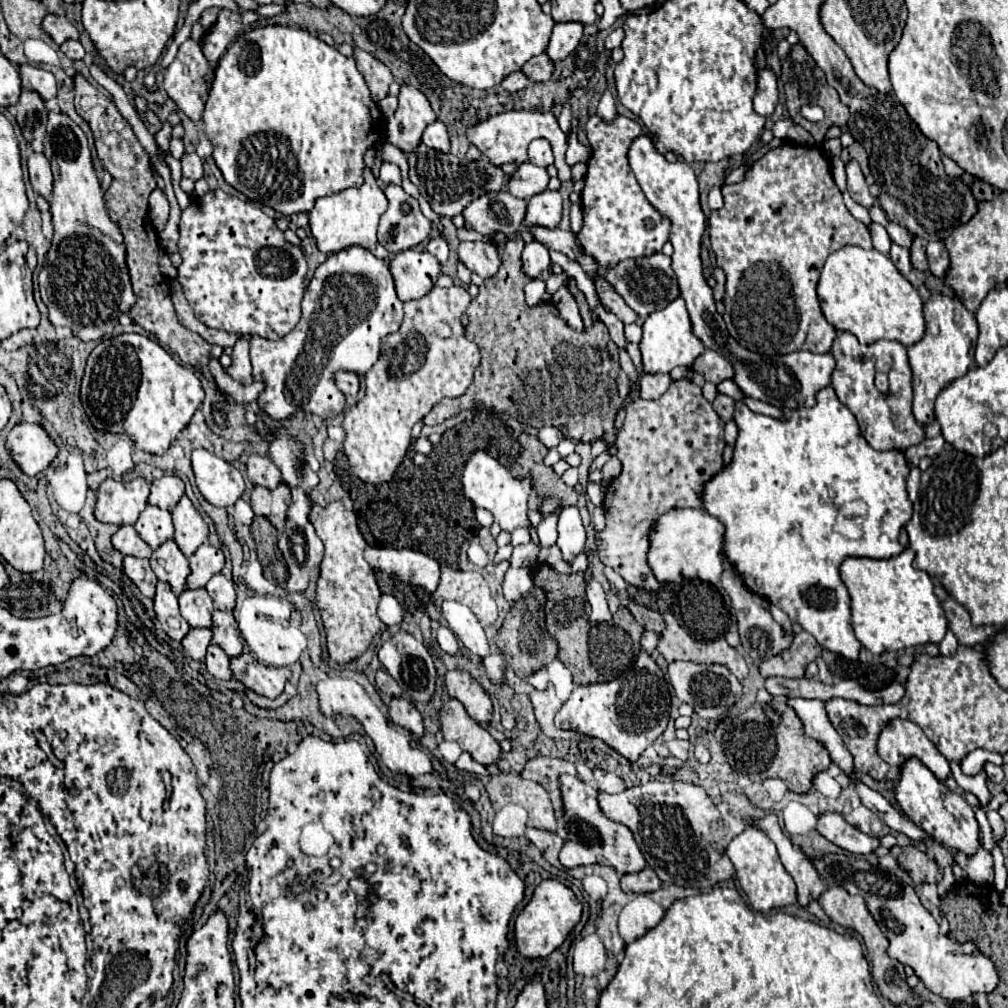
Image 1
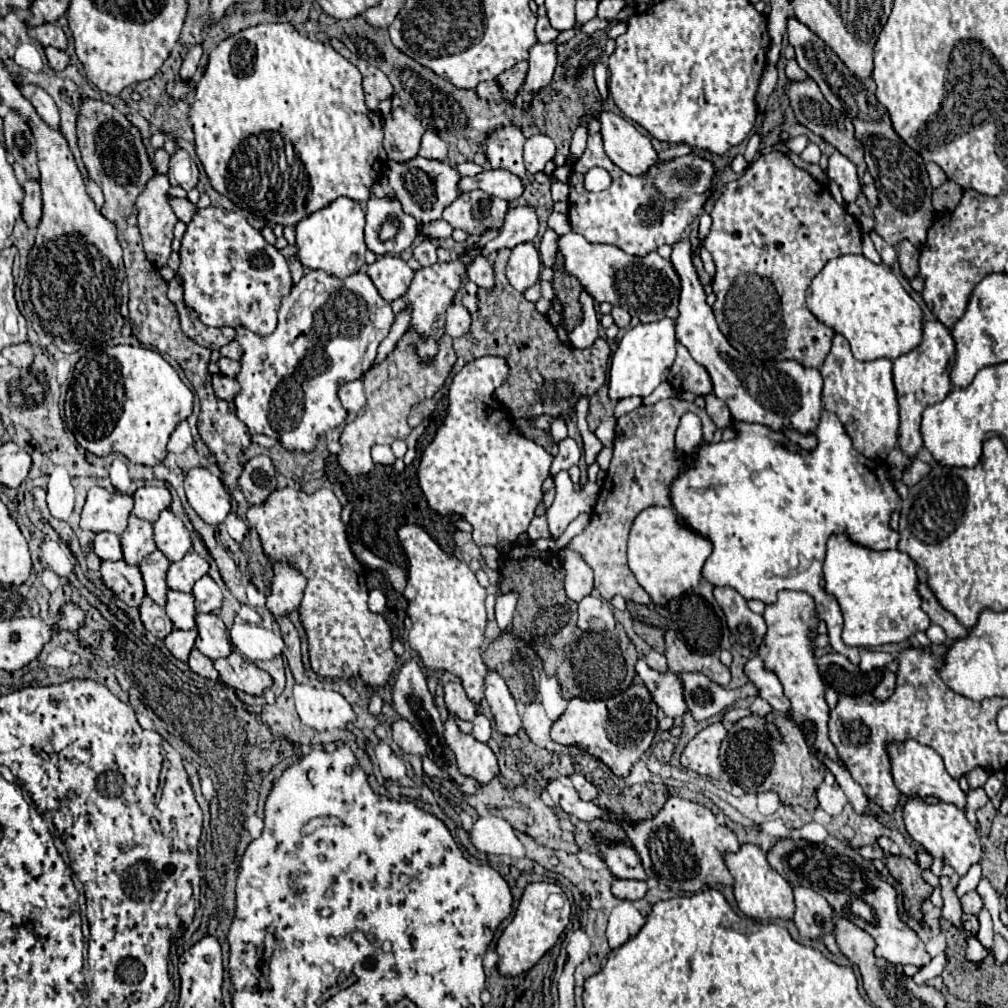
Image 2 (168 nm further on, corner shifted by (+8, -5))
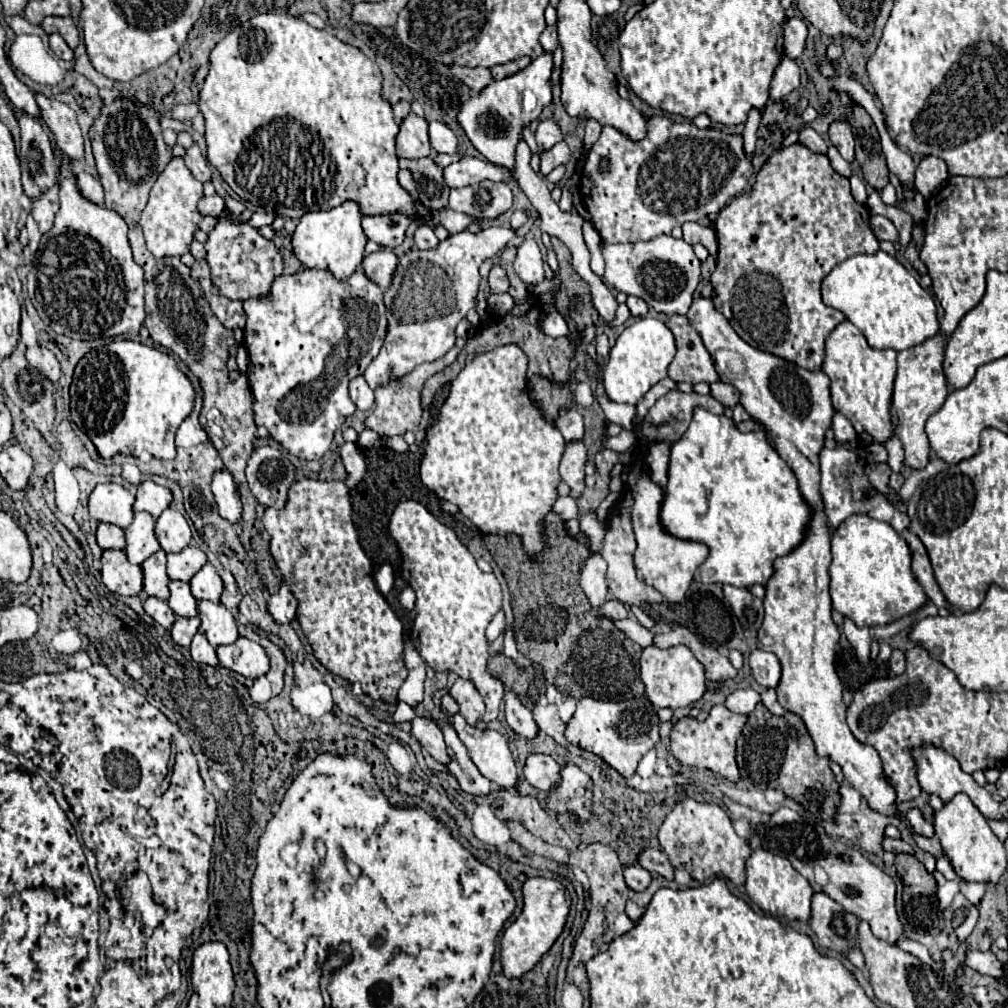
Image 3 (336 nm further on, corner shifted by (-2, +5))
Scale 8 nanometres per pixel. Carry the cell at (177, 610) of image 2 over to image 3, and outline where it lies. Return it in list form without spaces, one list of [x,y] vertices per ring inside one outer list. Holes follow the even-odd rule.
[[[170,582],[170,598],[168,598],[168,606],[172,608],[172,612],[176,616],[186,616],[192,618],[198,614],[198,604],[190,592],[190,584],[188,582]]]

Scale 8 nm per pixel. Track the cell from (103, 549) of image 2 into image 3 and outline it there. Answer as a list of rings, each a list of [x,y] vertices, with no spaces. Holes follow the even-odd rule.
[[[100,522],[98,528],[96,528],[96,542],[98,542],[98,546],[100,546],[102,550],[110,550],[110,548],[118,548],[118,550],[122,550],[122,548],[126,546],[124,530],[118,528],[118,526]]]

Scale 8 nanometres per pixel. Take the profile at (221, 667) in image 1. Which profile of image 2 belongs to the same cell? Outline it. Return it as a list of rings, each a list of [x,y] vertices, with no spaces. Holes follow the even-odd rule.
[[[198,648],[192,650],[188,664],[190,664],[190,668],[192,668],[196,674],[200,674],[200,676],[204,676],[204,678],[210,678],[210,680],[218,680],[218,672],[216,672],[212,660],[210,660],[208,656],[204,656]]]

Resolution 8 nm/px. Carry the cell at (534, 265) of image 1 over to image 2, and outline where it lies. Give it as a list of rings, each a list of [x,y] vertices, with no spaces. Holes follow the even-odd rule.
[[[524,242],[512,248],[512,256],[506,266],[506,278],[518,292],[524,292],[532,284],[536,284],[540,280],[540,272],[542,262],[532,242]]]

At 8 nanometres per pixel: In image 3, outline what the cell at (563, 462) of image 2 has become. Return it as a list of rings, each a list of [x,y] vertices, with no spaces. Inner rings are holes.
[[[562,408],[558,418],[556,418],[556,426],[562,432],[562,436],[570,442],[570,440],[580,440],[584,436],[584,426],[582,426],[582,416],[576,408]]]

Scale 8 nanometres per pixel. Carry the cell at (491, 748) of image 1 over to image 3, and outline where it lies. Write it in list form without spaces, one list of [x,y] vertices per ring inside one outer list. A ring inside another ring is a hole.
[[[460,714],[452,716],[452,726],[458,738],[466,744],[476,768],[498,788],[514,788],[520,780],[516,762],[506,738],[496,730],[470,726]]]

